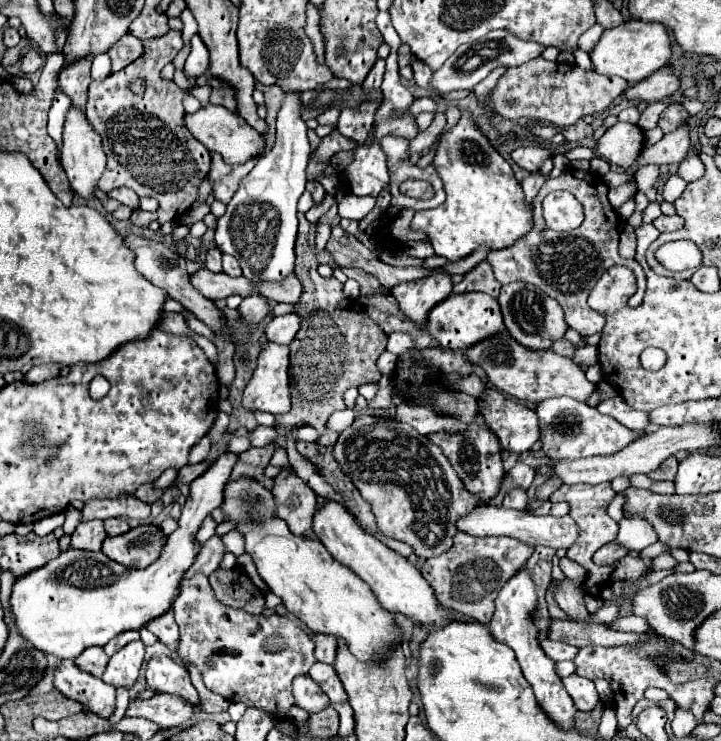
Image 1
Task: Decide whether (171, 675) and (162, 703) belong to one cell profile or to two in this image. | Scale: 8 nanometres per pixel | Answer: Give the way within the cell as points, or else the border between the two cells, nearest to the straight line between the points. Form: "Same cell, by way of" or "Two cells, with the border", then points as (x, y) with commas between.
Two cells, with the border (156, 692), (180, 696), (180, 698), (183, 701), (186, 700), (186, 702), (190, 703), (193, 707)

